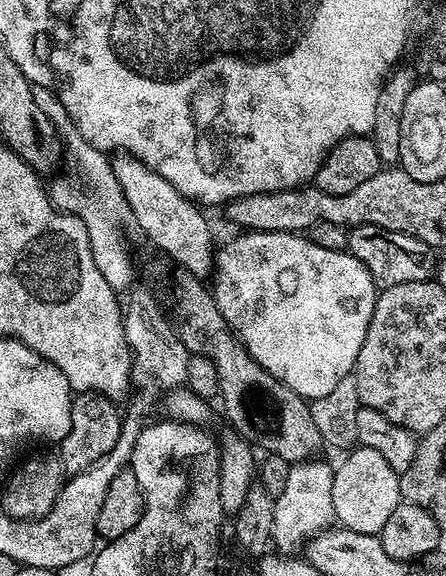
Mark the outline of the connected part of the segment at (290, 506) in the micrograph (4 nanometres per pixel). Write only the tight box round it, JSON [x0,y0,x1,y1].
[272,461,336,557]

